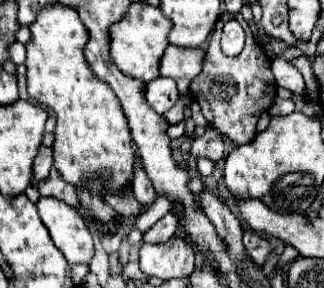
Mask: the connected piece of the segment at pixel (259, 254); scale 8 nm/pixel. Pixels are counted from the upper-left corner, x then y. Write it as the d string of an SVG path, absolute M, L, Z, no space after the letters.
M247 233L245 235L245 239L243 239L243 243L245 243L245 249L247 249L247 253L249 253L249 257L255 261L255 263L259 263L259 267L265 263L265 259L267 259L267 255L269 255L269 243L263 239L263 237L259 237L259 235L255 235L255 233Z

